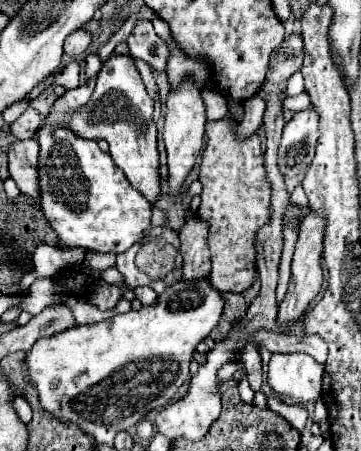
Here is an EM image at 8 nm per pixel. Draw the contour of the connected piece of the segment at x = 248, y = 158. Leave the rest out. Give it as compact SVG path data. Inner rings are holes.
M233 116L221 120L207 120L205 124L207 148L201 160L201 206L197 210L199 220L207 220L211 250L211 284L221 292L243 292L253 284L255 264L255 232L269 220L269 196L271 188L265 180L261 138L251 134L249 138L237 138Z

